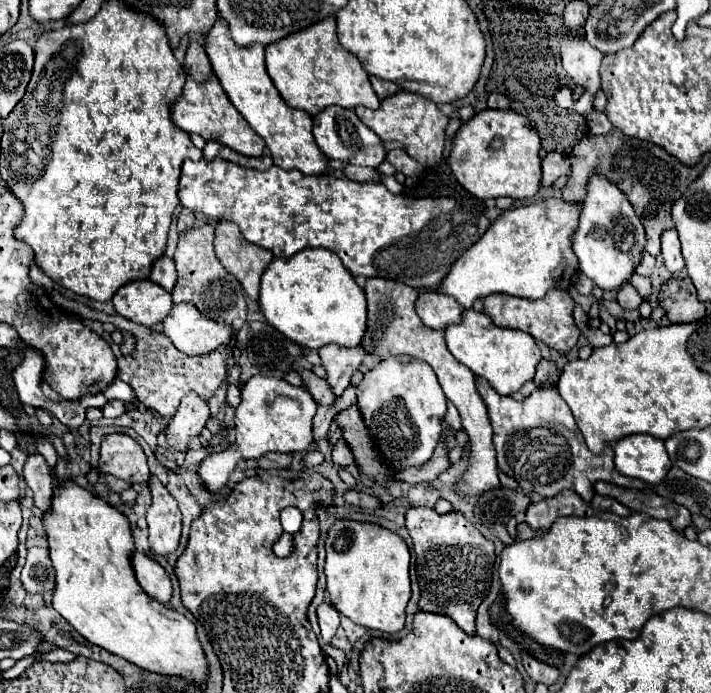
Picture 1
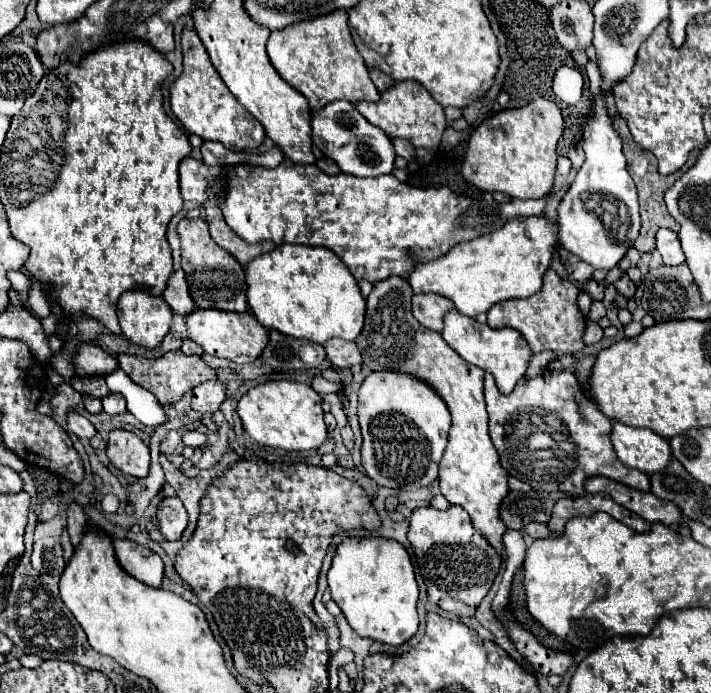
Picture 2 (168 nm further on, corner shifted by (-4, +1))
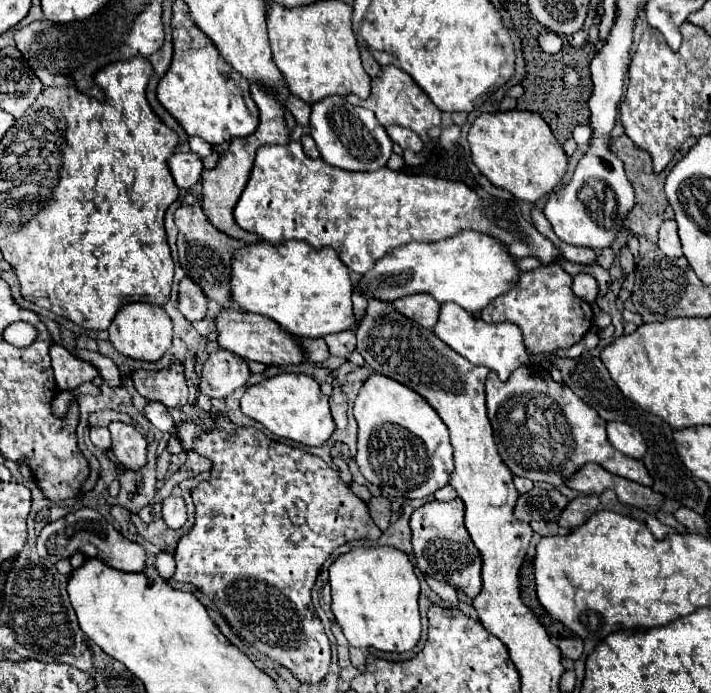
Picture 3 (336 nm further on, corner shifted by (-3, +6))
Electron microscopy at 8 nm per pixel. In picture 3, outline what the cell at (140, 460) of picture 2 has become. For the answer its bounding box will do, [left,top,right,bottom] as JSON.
[111,422,147,470]

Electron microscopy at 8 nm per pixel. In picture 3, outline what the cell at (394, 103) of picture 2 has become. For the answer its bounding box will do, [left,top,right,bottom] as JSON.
[347,66,441,138]

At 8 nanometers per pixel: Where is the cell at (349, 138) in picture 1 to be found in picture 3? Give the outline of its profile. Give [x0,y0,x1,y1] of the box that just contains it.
[311,96,393,172]

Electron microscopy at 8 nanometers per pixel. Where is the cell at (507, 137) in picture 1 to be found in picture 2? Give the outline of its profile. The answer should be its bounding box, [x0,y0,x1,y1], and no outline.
[462,99,562,199]

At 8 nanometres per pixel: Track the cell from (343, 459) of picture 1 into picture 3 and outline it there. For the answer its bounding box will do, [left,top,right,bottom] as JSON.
[329,388,347,430]

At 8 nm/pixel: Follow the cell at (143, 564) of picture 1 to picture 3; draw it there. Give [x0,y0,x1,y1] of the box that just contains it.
[37,508,147,572]

